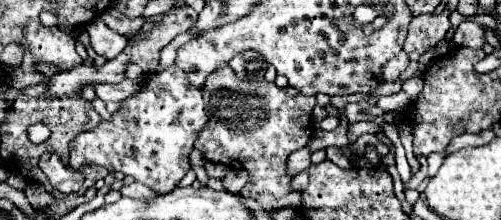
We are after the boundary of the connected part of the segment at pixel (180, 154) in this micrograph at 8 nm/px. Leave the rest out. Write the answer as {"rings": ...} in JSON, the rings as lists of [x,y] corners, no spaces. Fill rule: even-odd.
{"rings":[[[176,65],[168,67],[162,73],[146,75],[144,89],[138,95],[126,99],[124,107],[112,115],[112,121],[102,121],[100,127],[96,127],[92,133],[82,133],[72,141],[70,167],[80,169],[82,165],[88,165],[88,163],[102,165],[102,167],[110,169],[112,173],[120,171],[124,175],[132,175],[136,181],[148,185],[158,195],[166,195],[178,185],[178,181],[190,169],[188,155],[194,149],[192,145],[194,145],[198,133],[202,131],[202,127],[206,125],[206,121],[208,121],[208,115],[204,111],[202,91],[188,83],[188,77],[180,67],[176,67]]]}

